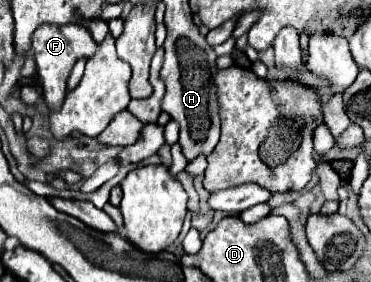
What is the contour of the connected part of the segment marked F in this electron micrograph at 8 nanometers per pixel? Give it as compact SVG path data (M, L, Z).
M78 23L74 25L40 25L32 37L34 61L38 67L38 75L44 89L44 101L50 109L60 109L62 101L68 93L66 81L78 57L90 57L96 51L96 43L90 37L90 31Z

